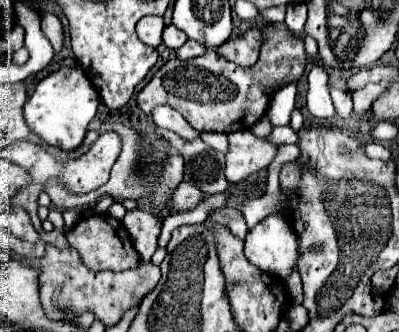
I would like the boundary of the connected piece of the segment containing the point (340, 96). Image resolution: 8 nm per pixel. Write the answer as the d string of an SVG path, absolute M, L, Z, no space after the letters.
M330 87L330 95L332 95L332 101L334 101L334 107L336 107L336 113L344 119L348 119L352 115L352 97L348 91L342 91L342 89L336 89L336 87Z

